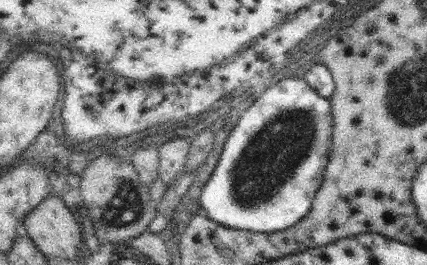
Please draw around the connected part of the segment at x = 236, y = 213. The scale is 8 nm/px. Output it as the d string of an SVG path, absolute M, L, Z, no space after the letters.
M288 77L280 85L272 85L264 97L252 101L248 109L240 113L240 119L224 143L222 155L200 193L200 205L210 219L228 227L244 231L274 233L284 231L298 223L312 207L314 195L322 183L324 167L328 163L328 149L332 145L332 111L328 99L316 95L316 91L302 77Z

